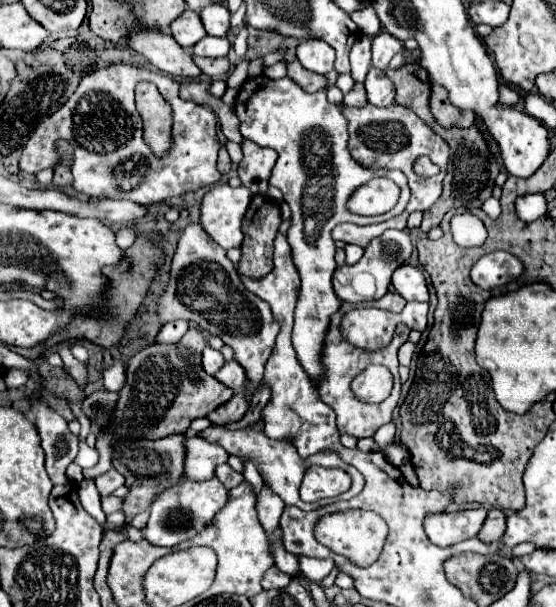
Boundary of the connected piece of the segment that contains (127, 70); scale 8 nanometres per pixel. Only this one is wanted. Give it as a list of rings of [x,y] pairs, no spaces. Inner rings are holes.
[[[109,65],[105,69],[85,75],[69,101],[45,117],[28,139],[21,153],[19,167],[25,173],[37,175],[43,169],[59,165],[55,143],[65,139],[73,147],[73,187],[87,199],[129,199],[135,203],[161,203],[169,197],[211,187],[221,181],[217,171],[217,117],[215,113],[197,103],[179,97],[179,83],[173,77],[133,65]],[[139,81],[153,81],[161,95],[173,107],[173,149],[167,157],[157,159],[143,143],[143,123],[135,109],[135,85]]]

